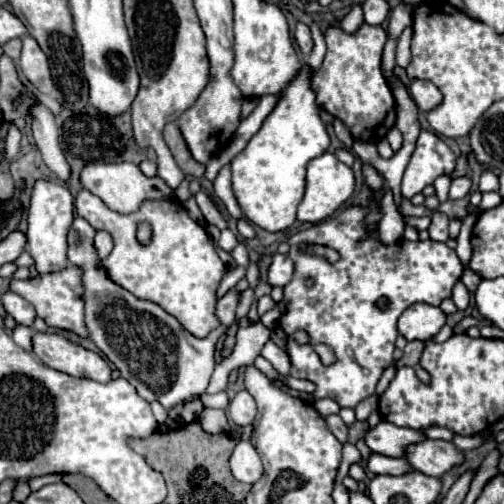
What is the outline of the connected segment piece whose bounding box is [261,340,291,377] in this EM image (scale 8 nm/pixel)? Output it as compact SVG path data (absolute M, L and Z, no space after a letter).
M269 340L264 345L261 355L268 360L274 368L277 368L279 374L285 377L290 375L291 365L289 357L275 342Z

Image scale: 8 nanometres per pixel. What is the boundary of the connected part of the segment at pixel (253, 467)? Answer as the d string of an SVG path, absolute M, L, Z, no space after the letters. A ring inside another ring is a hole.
M239 440L239 444L231 454L231 472L239 482L247 482L247 484L255 484L261 478L263 474L261 458L251 442Z

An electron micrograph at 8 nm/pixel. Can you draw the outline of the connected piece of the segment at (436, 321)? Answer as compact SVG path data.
M413 304L399 318L399 334L407 340L429 340L445 324L445 312L431 304Z

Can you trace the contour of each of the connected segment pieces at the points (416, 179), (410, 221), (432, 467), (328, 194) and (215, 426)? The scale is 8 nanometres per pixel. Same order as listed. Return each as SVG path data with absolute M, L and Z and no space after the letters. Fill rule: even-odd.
M421 130L411 160L405 168L401 192L405 198L413 198L425 186L433 184L433 180L441 174L453 174L455 170L455 154L451 148L433 132Z
M403 216L403 220L405 220L405 224L407 224L407 226L415 228L417 232L421 232L421 230L427 230L427 226L430 226L431 224L430 217L416 218L413 216Z
M425 440L419 444L411 444L407 448L405 458L413 468L427 476L443 476L449 468L463 464L465 456L453 442L445 440Z
M321 154L317 158L313 158L307 166L307 190L305 190L305 196L299 204L299 210L297 210L297 220L301 222L311 222L311 224L317 224L321 222L323 218L331 216L335 210L341 208L343 202L349 200L349 196L353 194L355 190L355 178L353 178L353 172L349 166L345 166L343 162L339 162L335 158L335 154Z
M205 408L199 414L199 424L205 432L209 434L231 434L229 422L227 422L227 414L225 410L213 410L213 408Z

